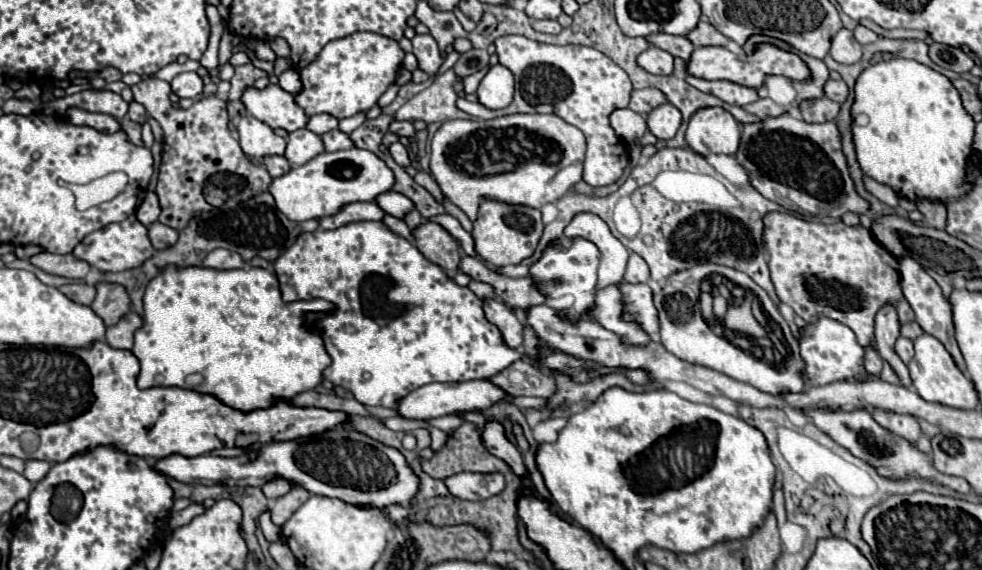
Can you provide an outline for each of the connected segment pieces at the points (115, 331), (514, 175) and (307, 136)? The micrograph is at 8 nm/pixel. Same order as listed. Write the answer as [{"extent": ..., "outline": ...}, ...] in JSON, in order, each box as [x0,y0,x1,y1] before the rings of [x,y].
[{"extent":[107,311,143,349],"outline":[[[129,311],[117,325],[107,327],[107,343],[115,349],[131,349],[133,335],[141,327],[141,323],[143,319],[135,311]]]},{"extent":[429,115,585,221],"outline":[[[505,115],[505,117],[497,117],[497,119],[489,119],[489,121],[483,121],[483,119],[477,119],[477,121],[471,121],[471,119],[445,121],[431,139],[429,167],[431,167],[431,175],[435,177],[437,185],[443,191],[445,199],[449,199],[471,221],[475,221],[481,199],[493,199],[493,201],[501,201],[501,203],[509,203],[509,205],[527,205],[527,207],[533,207],[533,209],[541,209],[547,203],[555,203],[557,199],[561,199],[561,195],[565,195],[565,191],[569,191],[571,187],[575,187],[581,181],[581,177],[583,177],[583,159],[585,159],[585,135],[577,127],[563,121],[561,117],[557,117],[557,115]]]},{"extent":[285,129,325,167],"outline":[[[301,129],[301,131],[293,131],[289,135],[289,143],[287,143],[287,149],[285,149],[285,159],[293,167],[297,167],[297,165],[307,163],[309,159],[317,157],[321,151],[325,151],[321,137],[311,133],[309,129]]]}]

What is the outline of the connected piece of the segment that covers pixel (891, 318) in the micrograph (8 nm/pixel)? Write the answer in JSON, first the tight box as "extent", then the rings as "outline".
{"extent":[875,305,911,387],"outline":[[[885,305],[877,313],[875,339],[877,339],[877,349],[879,349],[881,359],[891,365],[891,369],[897,373],[903,387],[911,387],[911,377],[909,377],[907,365],[895,353],[895,343],[899,339],[899,319],[897,319],[895,309],[889,305]]]}

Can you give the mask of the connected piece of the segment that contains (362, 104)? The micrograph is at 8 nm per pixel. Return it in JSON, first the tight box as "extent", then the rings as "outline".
{"extent":[295,31,405,119],"outline":[[[369,31],[353,33],[349,37],[327,43],[319,57],[309,67],[299,71],[303,91],[295,97],[295,101],[309,117],[329,113],[337,119],[345,119],[359,111],[369,111],[395,81],[403,55],[405,53],[397,41]]]}

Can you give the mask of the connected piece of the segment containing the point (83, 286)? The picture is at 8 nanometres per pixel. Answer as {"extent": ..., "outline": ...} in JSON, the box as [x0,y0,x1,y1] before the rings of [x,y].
{"extent":[59,283,95,305],"outline":[[[69,283],[69,285],[61,285],[59,291],[63,295],[67,295],[71,301],[81,303],[81,305],[91,305],[95,299],[95,287],[87,285],[87,283]]]}

